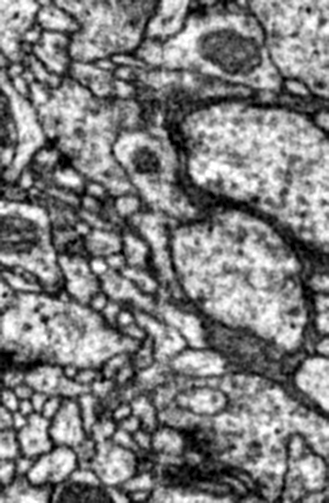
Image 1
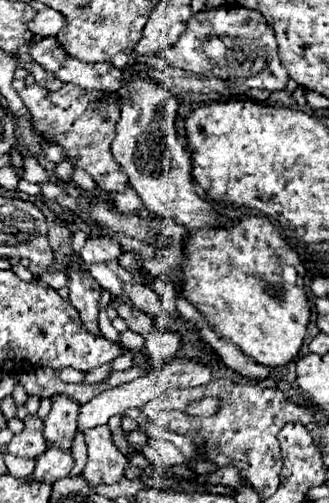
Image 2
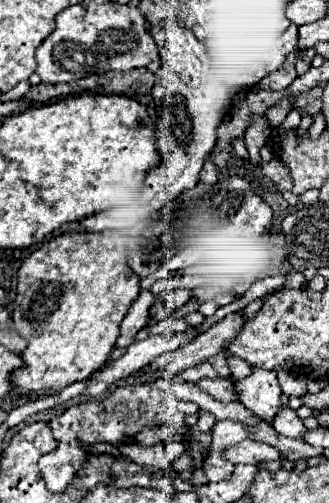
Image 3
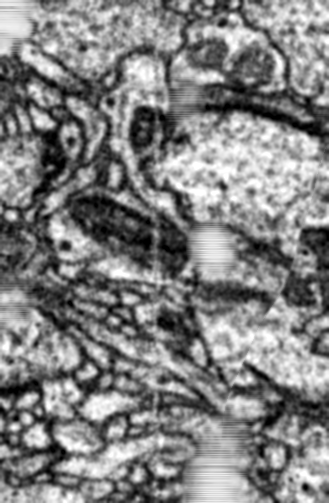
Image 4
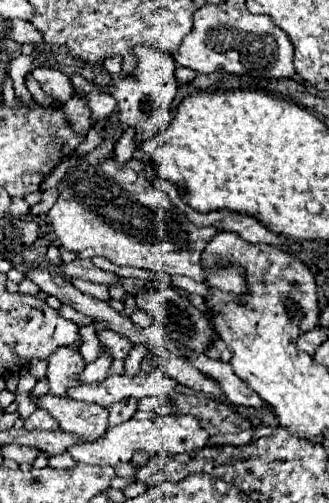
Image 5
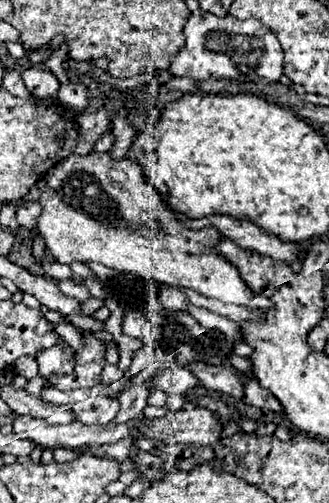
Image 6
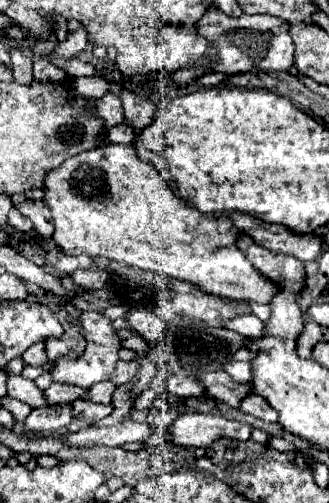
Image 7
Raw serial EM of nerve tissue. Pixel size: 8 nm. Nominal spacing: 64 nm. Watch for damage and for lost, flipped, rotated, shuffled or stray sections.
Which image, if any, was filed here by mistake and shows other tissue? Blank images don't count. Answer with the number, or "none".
none

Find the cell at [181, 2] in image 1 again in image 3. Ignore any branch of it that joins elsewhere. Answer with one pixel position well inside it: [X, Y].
[188, 97]

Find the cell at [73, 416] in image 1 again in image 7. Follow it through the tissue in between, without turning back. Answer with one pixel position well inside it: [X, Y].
[73, 344]

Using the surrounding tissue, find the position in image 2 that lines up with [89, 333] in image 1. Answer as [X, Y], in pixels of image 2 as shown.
[89, 338]

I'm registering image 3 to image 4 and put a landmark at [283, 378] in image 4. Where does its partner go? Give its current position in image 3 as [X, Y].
[51, 393]

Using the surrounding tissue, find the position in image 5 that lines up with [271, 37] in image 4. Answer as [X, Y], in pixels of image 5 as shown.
[277, 22]

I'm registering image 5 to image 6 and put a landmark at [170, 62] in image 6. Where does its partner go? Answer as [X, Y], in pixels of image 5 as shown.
[180, 57]

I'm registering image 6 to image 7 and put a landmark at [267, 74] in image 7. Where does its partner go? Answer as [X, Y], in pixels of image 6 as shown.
[257, 79]

